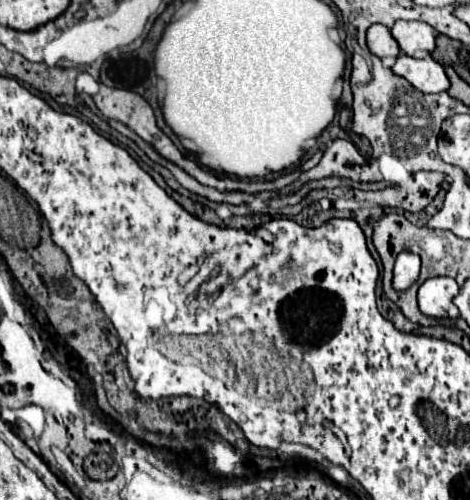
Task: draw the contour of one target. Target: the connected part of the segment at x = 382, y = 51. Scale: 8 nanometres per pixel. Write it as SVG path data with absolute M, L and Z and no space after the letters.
M372 24L366 32L366 44L368 44L368 50L372 54L376 54L378 58L396 58L400 54L400 48L398 44L394 42L390 30L382 24Z

